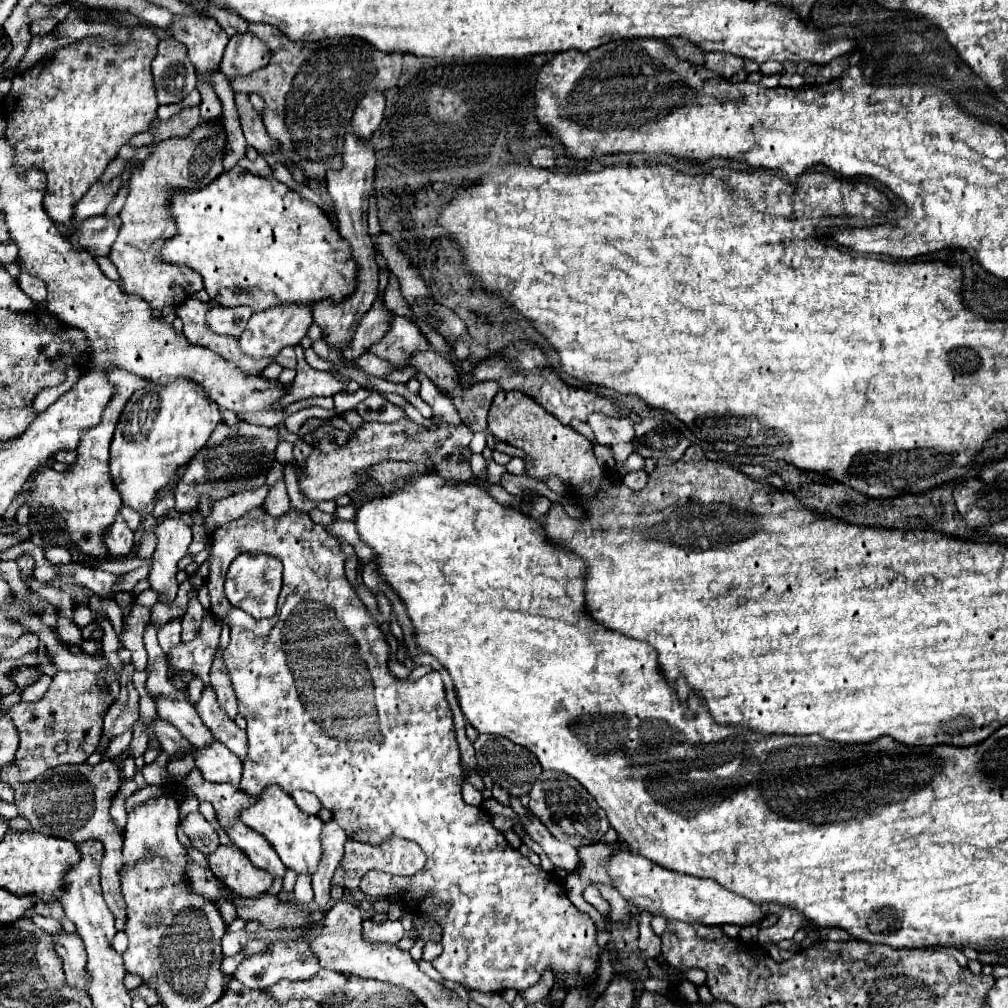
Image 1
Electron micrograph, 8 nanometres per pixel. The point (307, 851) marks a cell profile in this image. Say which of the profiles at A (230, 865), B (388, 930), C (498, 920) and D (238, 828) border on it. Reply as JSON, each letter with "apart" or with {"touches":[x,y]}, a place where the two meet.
{"A":"apart","B":"apart","C":{"touches":[278,787]},"D":{"touches":[266,839]}}

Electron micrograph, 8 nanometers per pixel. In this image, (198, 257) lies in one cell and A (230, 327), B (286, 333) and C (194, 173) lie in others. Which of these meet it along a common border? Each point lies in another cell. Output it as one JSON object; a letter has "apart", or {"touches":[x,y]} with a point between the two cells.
{"A":{"touches":[233,307]},"B":{"touches":[282,303]},"C":{"touches":[175,230]}}

